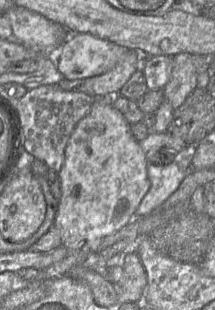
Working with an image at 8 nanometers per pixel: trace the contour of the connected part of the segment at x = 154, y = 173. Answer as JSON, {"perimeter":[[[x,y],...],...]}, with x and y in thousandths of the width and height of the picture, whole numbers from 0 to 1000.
{"perimeter":[[[688,523],[698,610],[660,642],[619,706],[665,703],[749,665],[837,600],[865,555],[819,526],[744,535]]]}

